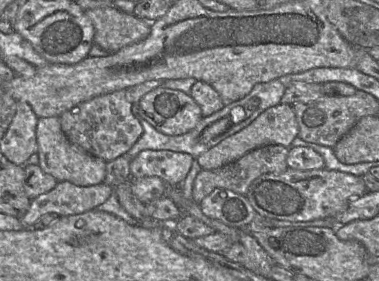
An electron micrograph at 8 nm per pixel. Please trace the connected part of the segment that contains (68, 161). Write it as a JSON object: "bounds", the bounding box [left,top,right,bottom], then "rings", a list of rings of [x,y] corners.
{"bounds":[36,117,107,187],"rings":[[[60,117],[38,118],[36,137],[39,157],[38,165],[58,182],[68,181],[83,187],[104,182],[107,162],[71,143],[61,129]]]}

